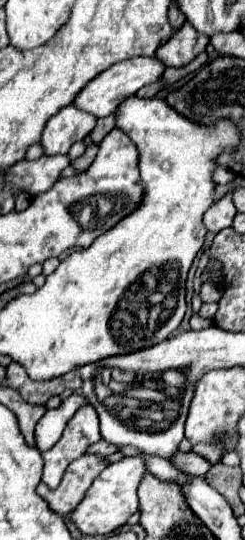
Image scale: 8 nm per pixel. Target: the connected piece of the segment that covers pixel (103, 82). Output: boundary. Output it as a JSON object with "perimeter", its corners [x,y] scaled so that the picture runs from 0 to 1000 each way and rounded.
{"perimeter":[[[547,106],[547,109],[522,109],[522,113],[490,113],[490,117],[465,117],[449,128],[416,131],[416,139],[384,143],[318,176],[310,183],[294,187],[302,198],[318,198],[327,206],[351,206],[367,213],[384,213],[392,220],[416,220],[416,217],[441,217],[473,206],[482,191],[522,180],[522,176],[547,176],[571,161],[588,157],[612,157],[629,150],[645,150],[669,135],[669,120],[637,109],[637,106]]]}

